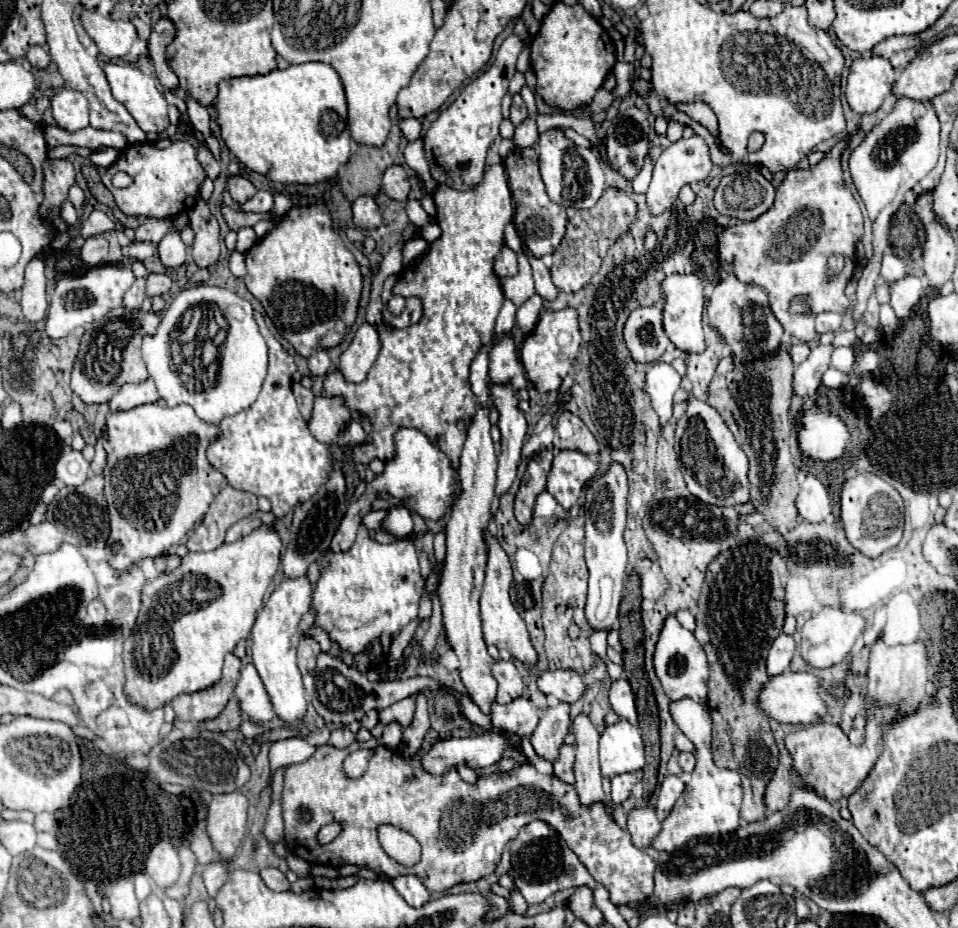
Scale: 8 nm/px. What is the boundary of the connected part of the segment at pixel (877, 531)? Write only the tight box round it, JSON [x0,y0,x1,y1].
[840,472,904,558]

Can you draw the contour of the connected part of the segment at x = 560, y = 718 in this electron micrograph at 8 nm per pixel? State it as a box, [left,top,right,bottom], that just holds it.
[530,702,570,762]

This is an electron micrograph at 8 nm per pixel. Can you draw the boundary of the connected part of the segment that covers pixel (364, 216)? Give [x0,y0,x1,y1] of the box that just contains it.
[352,196,382,230]

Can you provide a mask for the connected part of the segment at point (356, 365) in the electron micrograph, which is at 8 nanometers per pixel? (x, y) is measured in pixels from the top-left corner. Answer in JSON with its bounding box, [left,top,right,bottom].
[338,324,380,384]

